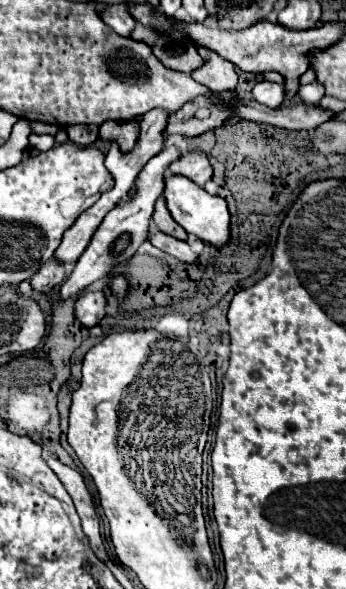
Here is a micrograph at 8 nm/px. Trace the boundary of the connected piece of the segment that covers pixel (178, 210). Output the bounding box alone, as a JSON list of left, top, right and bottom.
[164,175,230,247]

